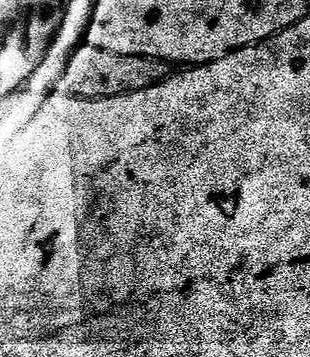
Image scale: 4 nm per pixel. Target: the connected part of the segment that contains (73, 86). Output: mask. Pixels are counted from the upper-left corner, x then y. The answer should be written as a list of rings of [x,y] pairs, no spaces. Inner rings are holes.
[[[86,42],[80,43],[80,48],[75,48],[63,60],[63,65],[54,72],[50,66],[44,67],[38,73],[37,80],[43,84],[51,84],[50,91],[61,96],[82,96],[85,100],[100,100],[102,96],[124,96],[137,90],[145,90],[149,86],[159,84],[172,75],[172,65],[166,60],[154,60],[148,56],[126,56],[113,54],[109,50],[101,50],[97,46],[89,46]]]

